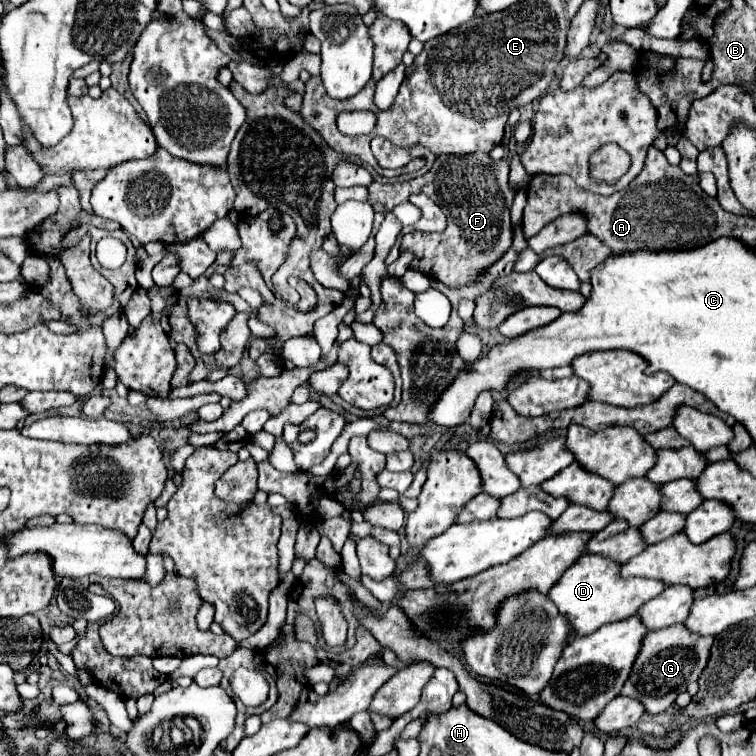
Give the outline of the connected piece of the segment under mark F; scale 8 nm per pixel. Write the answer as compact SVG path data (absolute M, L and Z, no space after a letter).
M488 153L444 155L438 157L432 169L422 177L388 185L372 181L368 185L368 201L380 201L388 209L392 209L398 203L408 201L412 193L434 197L446 215L448 227L442 233L406 233L402 237L400 251L412 251L414 259L410 263L410 269L418 269L420 273L450 287L460 287L478 281L484 269L498 261L512 245L510 207L516 189L508 185L508 173L508 161L492 161Z

